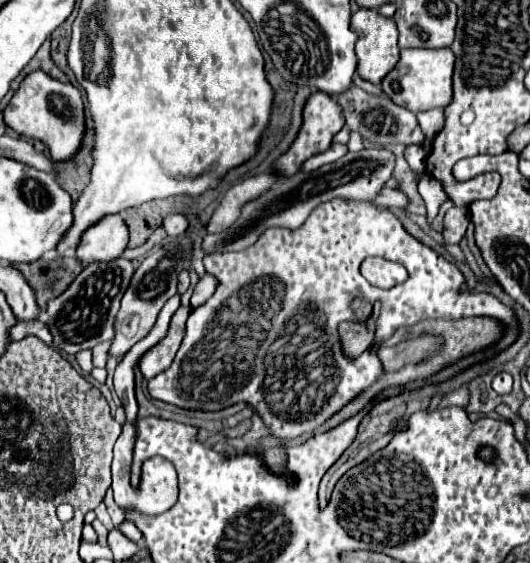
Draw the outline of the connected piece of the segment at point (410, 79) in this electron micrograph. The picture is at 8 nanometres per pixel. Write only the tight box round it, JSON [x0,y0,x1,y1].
[381,49,455,113]

